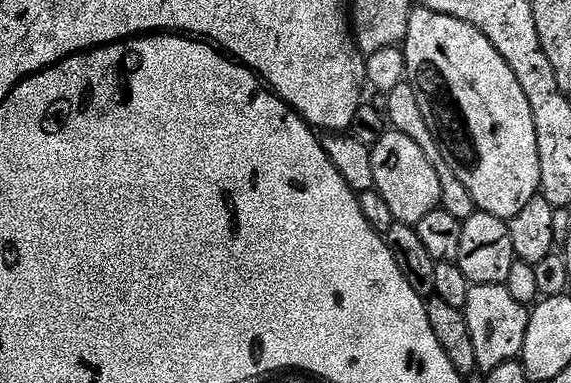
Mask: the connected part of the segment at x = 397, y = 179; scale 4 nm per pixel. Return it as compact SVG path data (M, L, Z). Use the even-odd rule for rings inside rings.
M392 128L386 129L383 140L371 148L371 169L375 172L373 189L383 196L383 201L391 207L394 222L402 222L408 226L416 226L427 212L438 209L441 204L441 185L435 168L431 168L431 160L423 156L423 148L403 136L403 132Z

